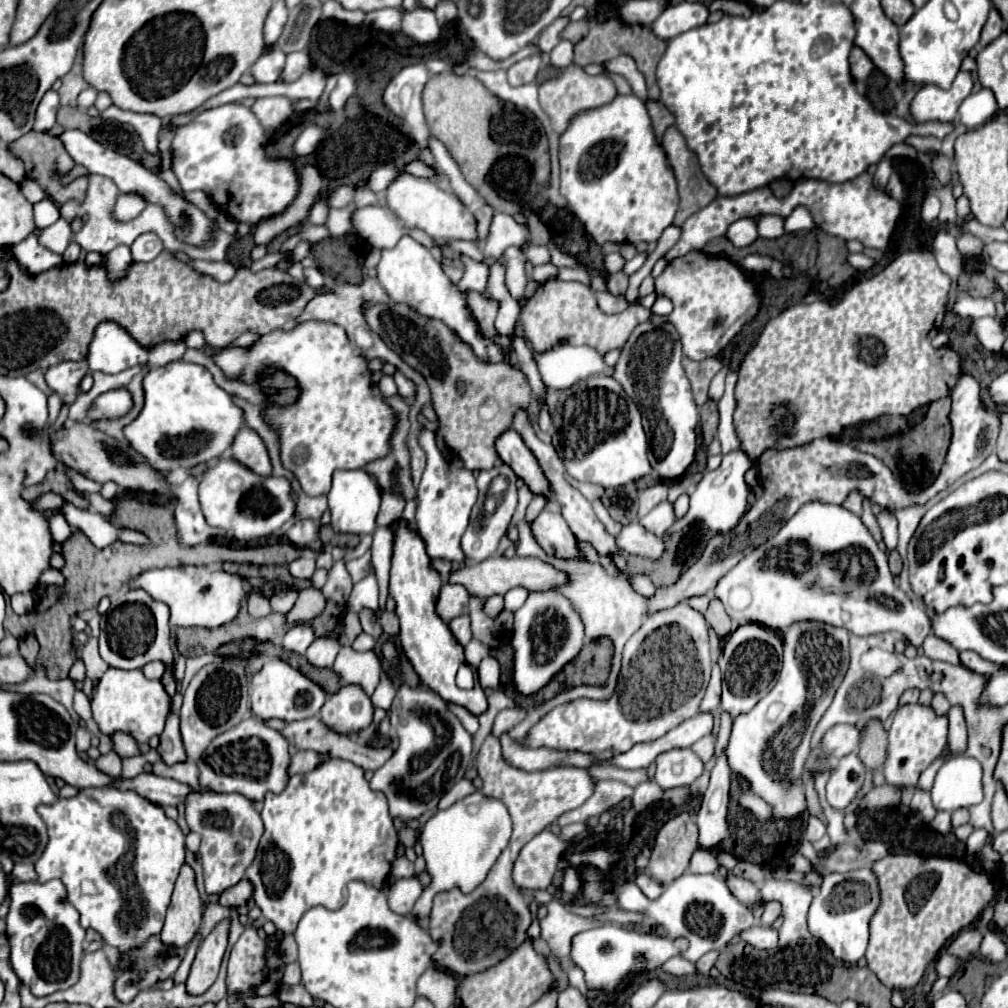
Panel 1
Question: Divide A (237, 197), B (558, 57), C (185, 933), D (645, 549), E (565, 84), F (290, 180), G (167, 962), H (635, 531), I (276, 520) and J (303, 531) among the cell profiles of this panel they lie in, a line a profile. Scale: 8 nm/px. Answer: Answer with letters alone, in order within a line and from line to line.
A F
B
C
D H
E
G
I
J

